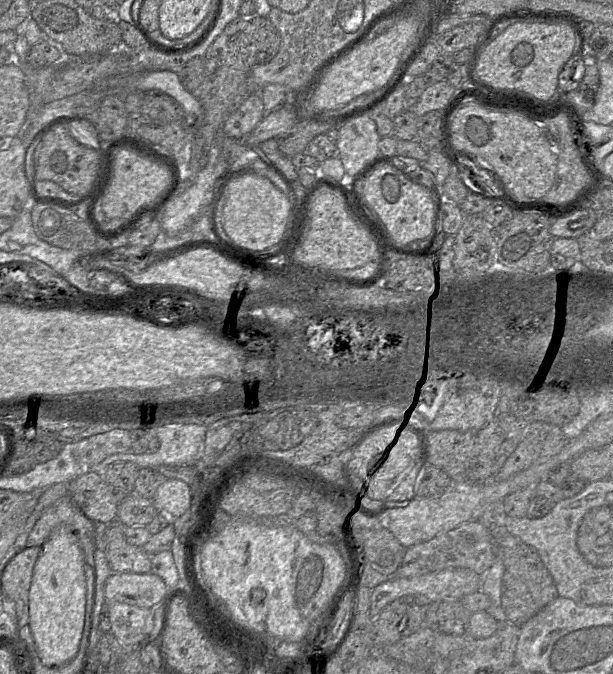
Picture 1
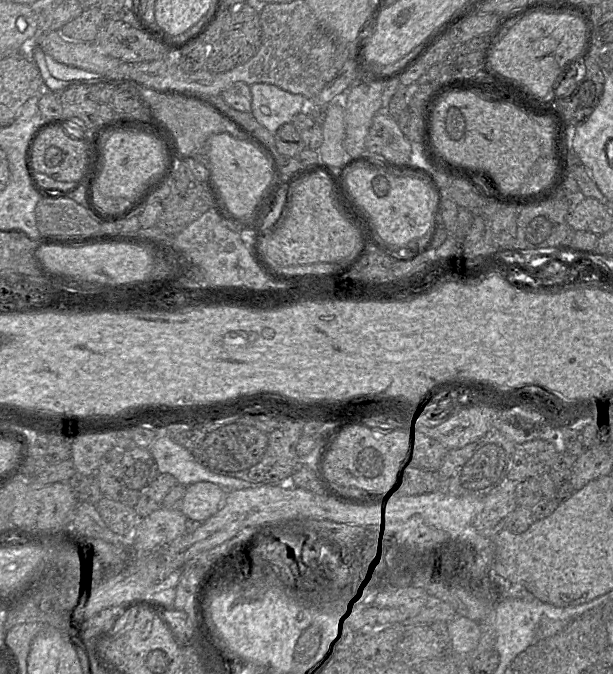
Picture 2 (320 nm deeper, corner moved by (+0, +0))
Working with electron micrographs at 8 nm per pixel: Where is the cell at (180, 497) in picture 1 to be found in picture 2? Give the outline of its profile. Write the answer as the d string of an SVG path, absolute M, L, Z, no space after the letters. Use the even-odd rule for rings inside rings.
M211 482L186 486L181 511L194 522L204 522L216 514L227 498L227 491Z

